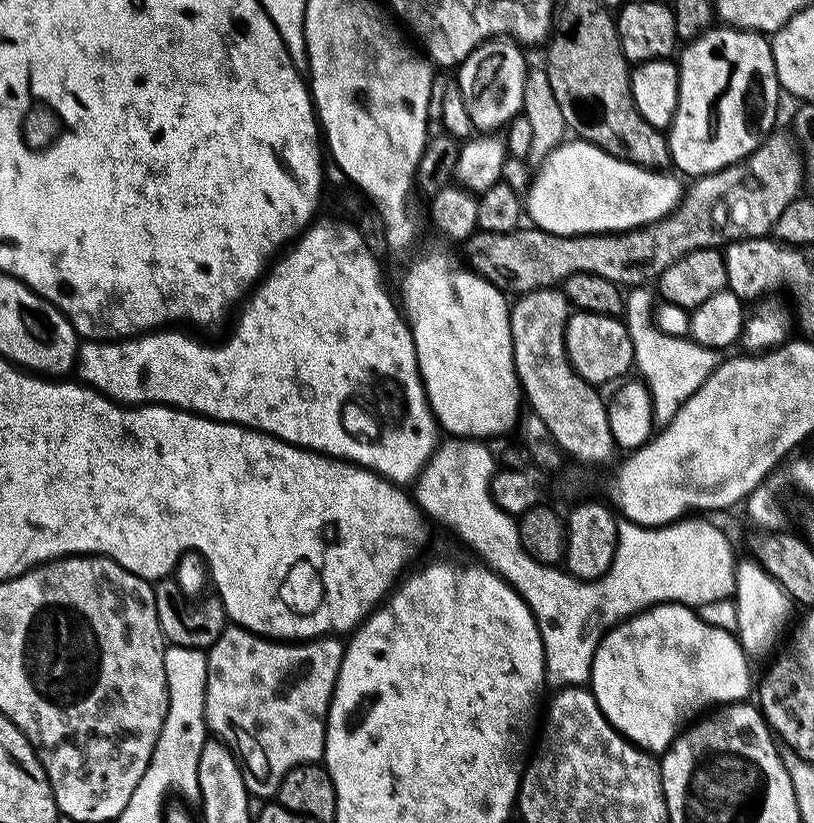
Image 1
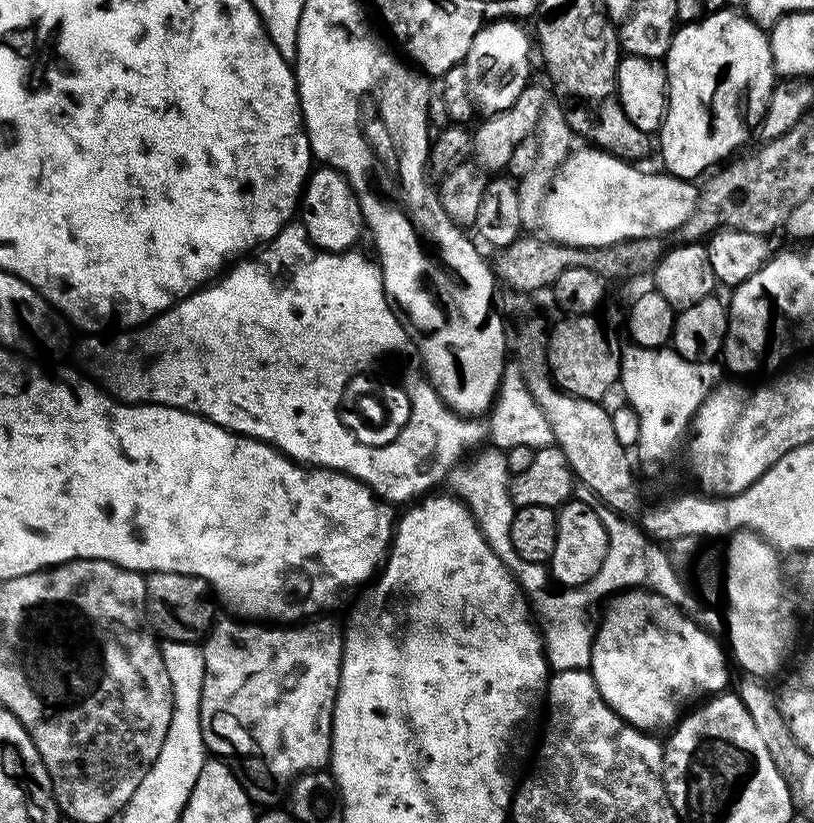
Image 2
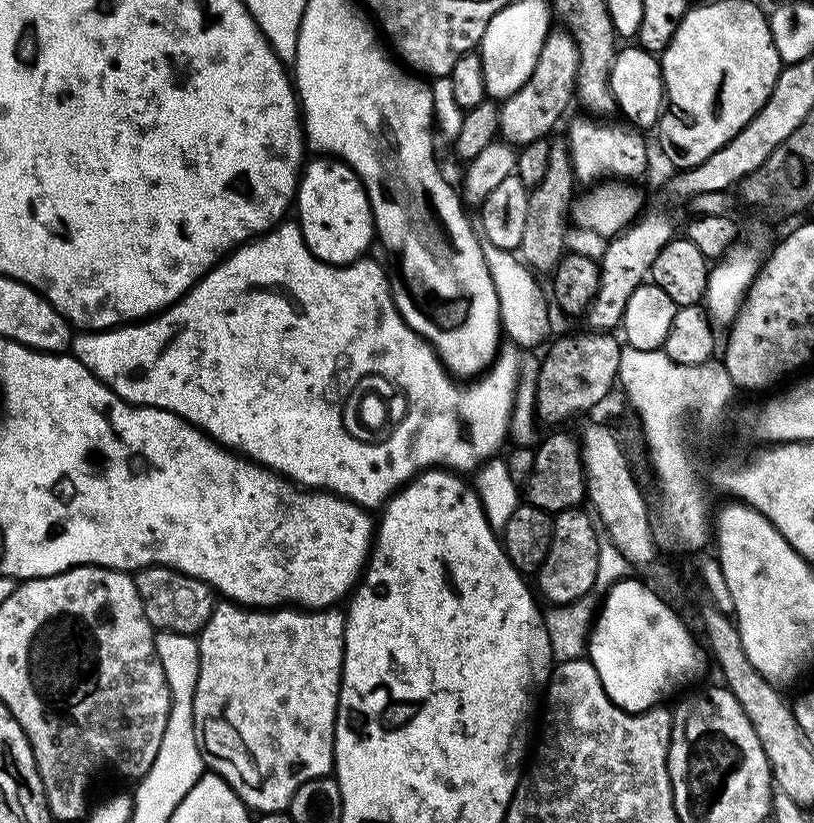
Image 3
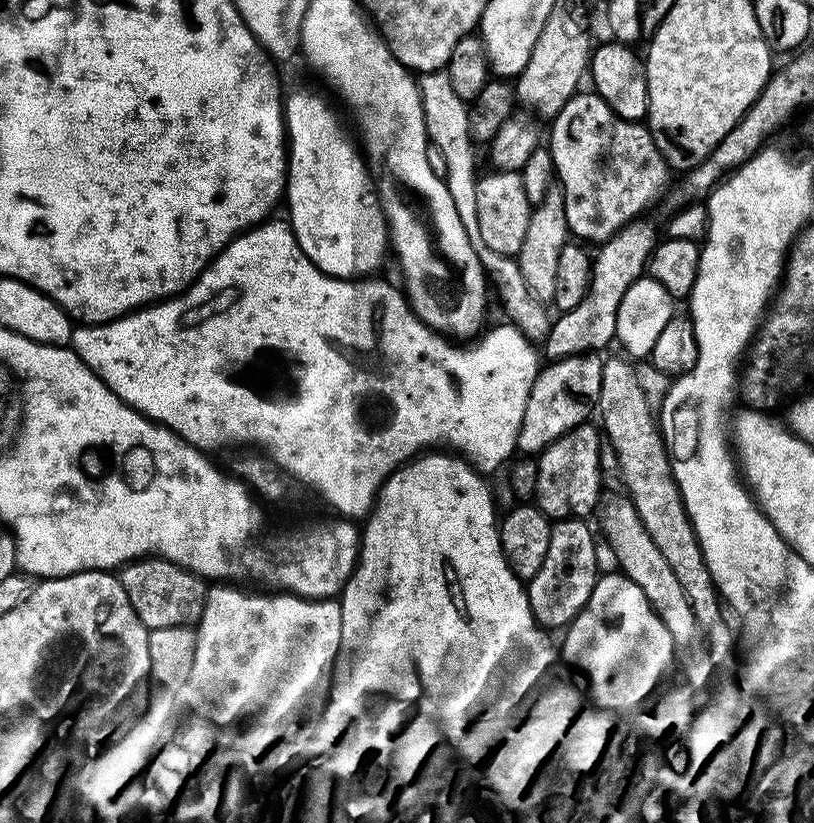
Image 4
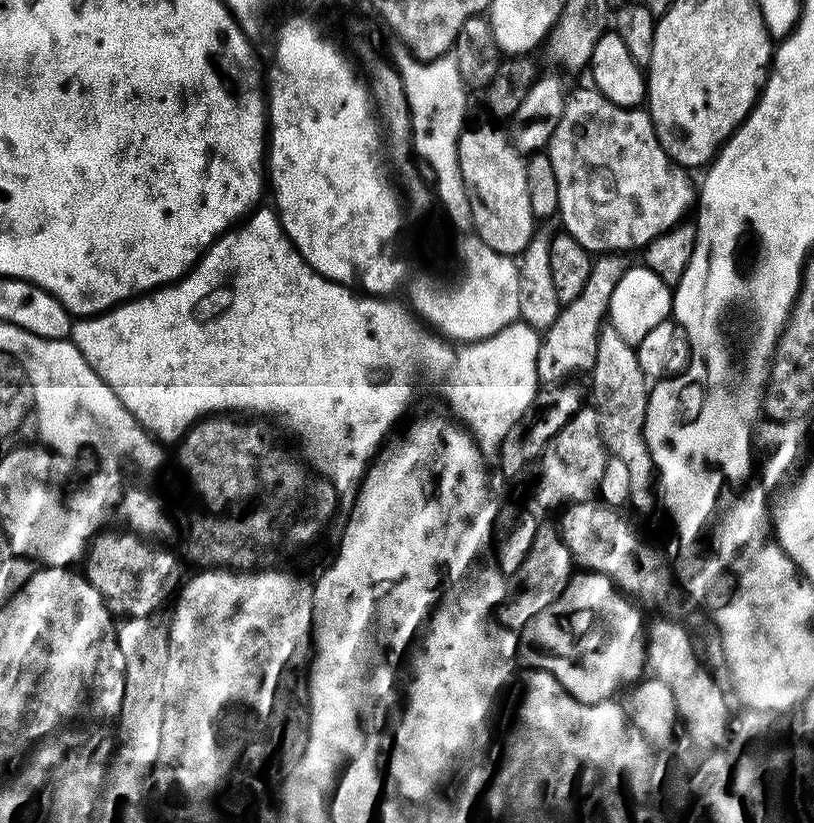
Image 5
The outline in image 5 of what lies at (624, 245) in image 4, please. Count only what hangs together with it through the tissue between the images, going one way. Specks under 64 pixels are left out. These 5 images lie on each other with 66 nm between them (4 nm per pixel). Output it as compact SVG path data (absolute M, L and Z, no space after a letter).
M620 254L597 255L591 261L589 276L586 278L585 286L582 287L582 292L572 302L563 305L558 318L554 320L549 328L545 329L541 337L540 349L538 350L538 378L541 385L563 385L568 380L567 376L572 376L575 372L587 373L594 366L596 355L598 354L598 338L601 328L605 327L606 324L611 294L614 293L614 288L626 269L626 262L624 262L623 258L625 257Z

